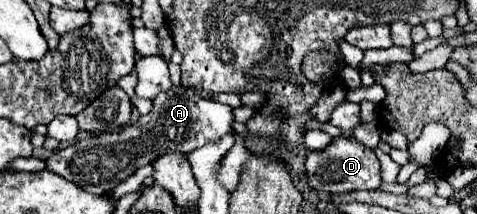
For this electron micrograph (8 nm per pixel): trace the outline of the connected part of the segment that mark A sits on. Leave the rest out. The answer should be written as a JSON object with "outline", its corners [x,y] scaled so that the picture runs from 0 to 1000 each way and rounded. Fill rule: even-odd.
{"outline":[[[363,402],[358,421],[338,430],[321,467],[321,514],[312,533],[296,542],[283,579],[270,579],[262,607],[199,626],[140,692],[115,701],[94,748],[94,794],[115,804],[119,822],[161,860],[178,897],[208,916],[229,907],[287,785],[321,757],[329,720],[354,720],[354,701],[396,720],[400,701],[413,701],[438,664],[455,664],[472,626],[484,626],[484,514],[488,505],[476,486],[426,458],[405,411]]]}

